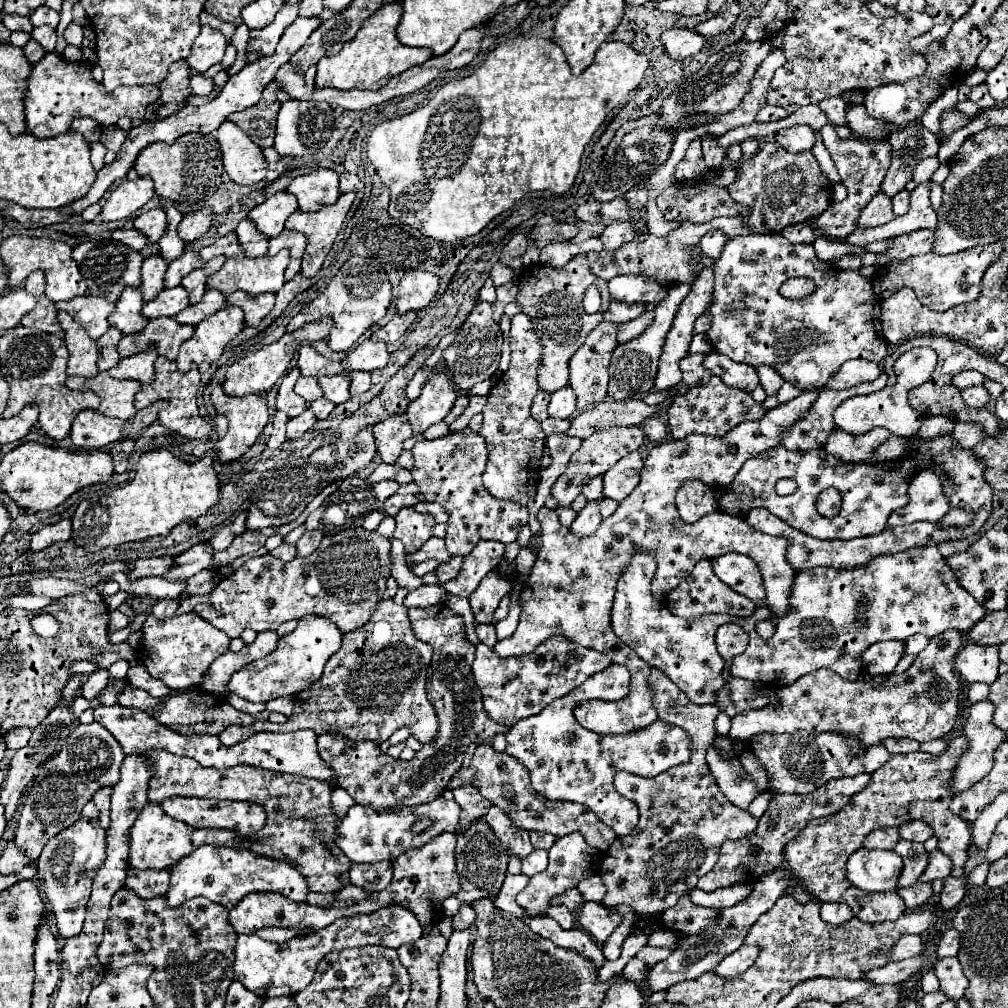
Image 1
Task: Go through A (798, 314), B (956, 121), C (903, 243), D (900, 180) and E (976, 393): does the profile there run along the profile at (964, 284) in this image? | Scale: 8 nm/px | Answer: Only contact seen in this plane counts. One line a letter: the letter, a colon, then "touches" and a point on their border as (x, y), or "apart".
A: touches (874, 291)
B: apart
C: touches (908, 257)
D: apart
E: apart

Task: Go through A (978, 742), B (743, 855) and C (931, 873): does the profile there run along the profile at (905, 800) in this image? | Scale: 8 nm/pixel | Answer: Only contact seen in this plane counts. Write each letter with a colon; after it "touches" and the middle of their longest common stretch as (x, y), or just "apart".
A: touches (956, 763)
B: touches (822, 817)
C: touches (947, 857)

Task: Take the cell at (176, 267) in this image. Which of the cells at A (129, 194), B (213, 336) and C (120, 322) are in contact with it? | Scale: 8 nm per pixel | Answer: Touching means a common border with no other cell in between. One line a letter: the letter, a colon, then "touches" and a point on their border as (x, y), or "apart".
A: apart
B: apart
C: apart

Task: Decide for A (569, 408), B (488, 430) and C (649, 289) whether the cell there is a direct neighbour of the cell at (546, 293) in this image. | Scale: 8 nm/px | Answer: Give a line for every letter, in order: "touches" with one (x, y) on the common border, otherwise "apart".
A: touches (559, 388)
B: touches (540, 346)
C: touches (608, 290)

